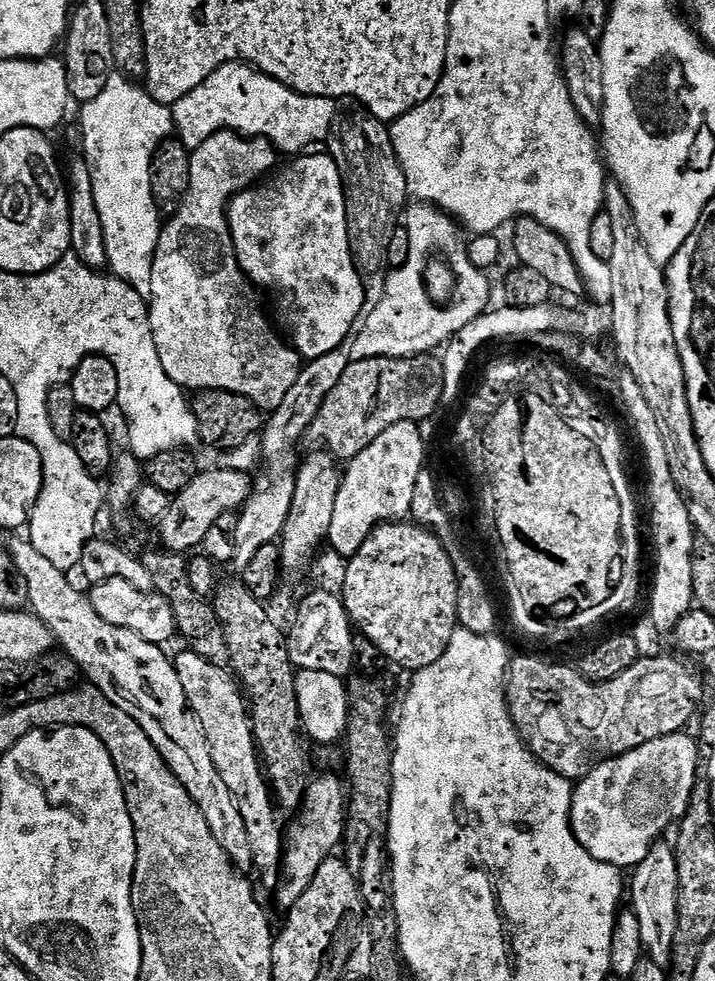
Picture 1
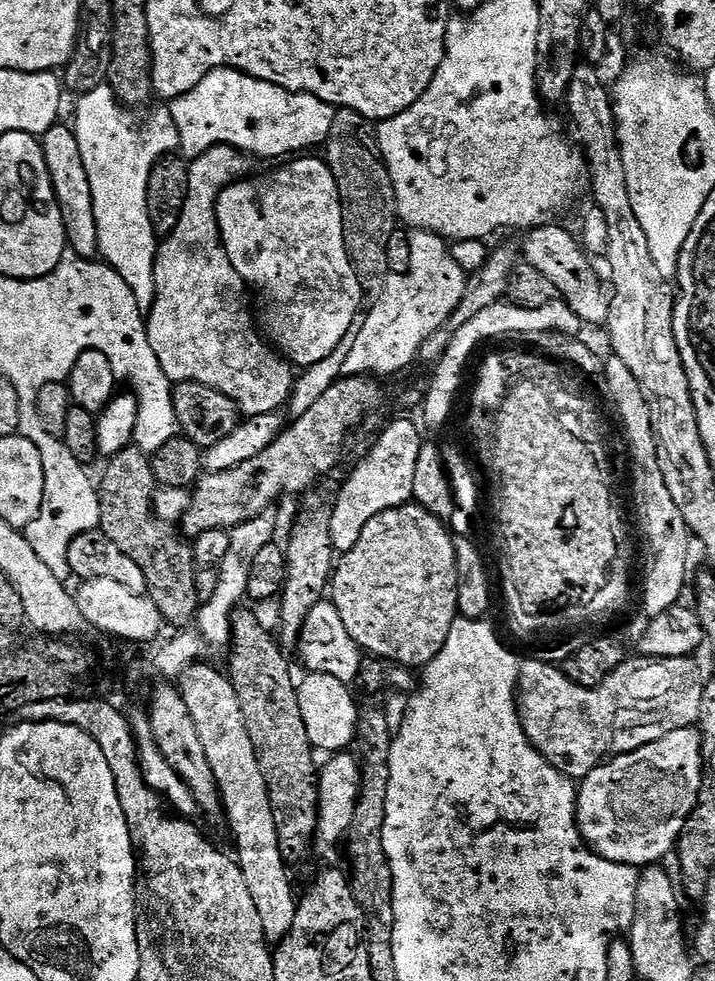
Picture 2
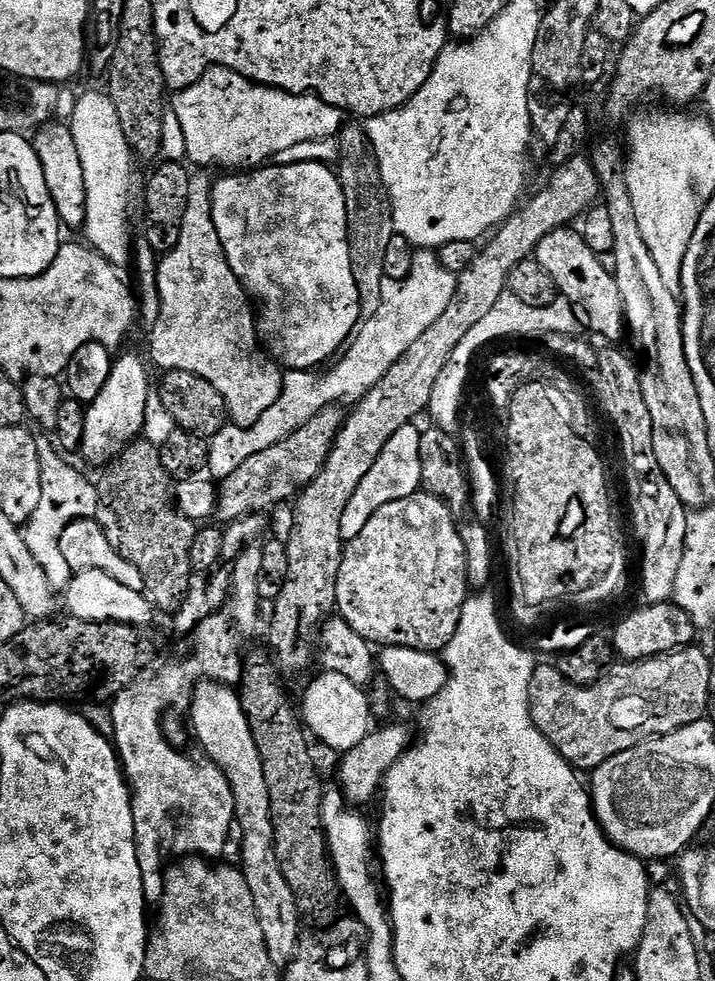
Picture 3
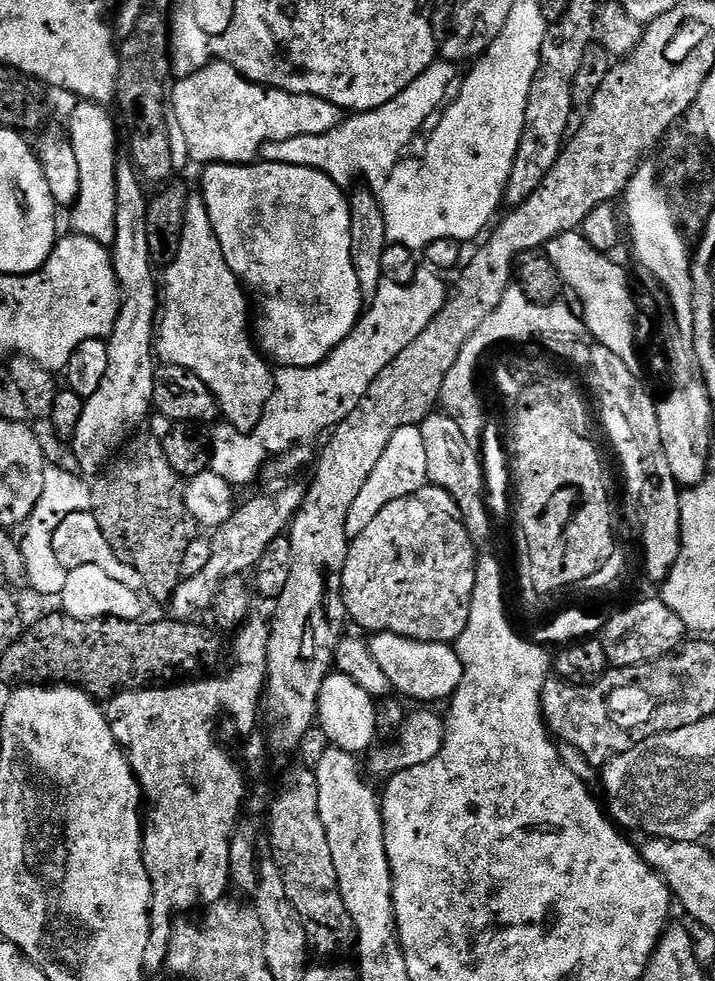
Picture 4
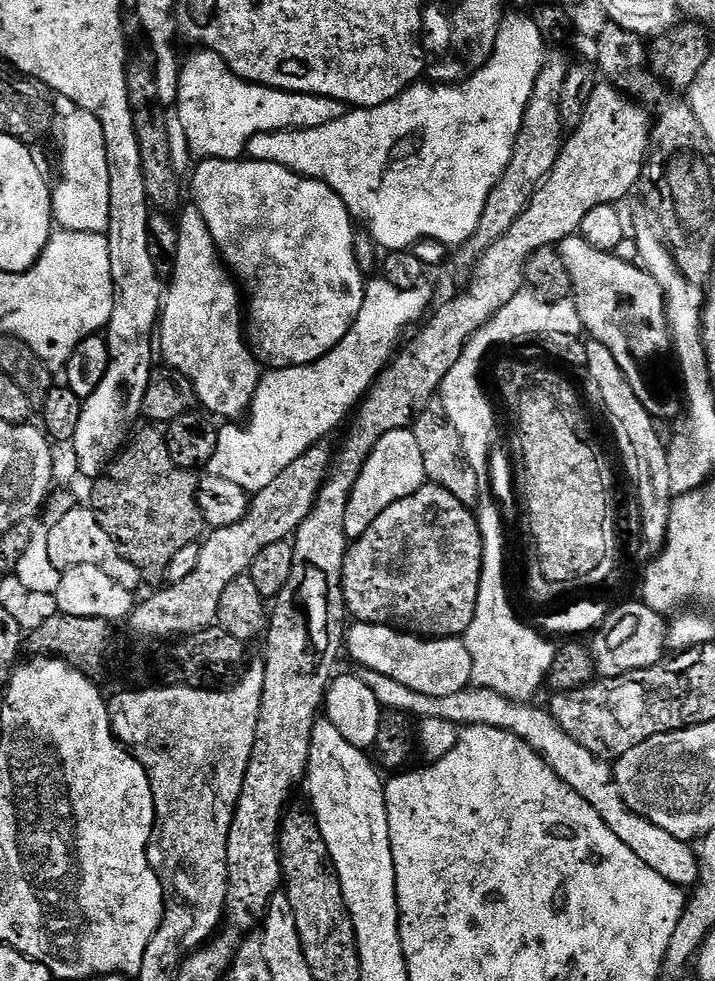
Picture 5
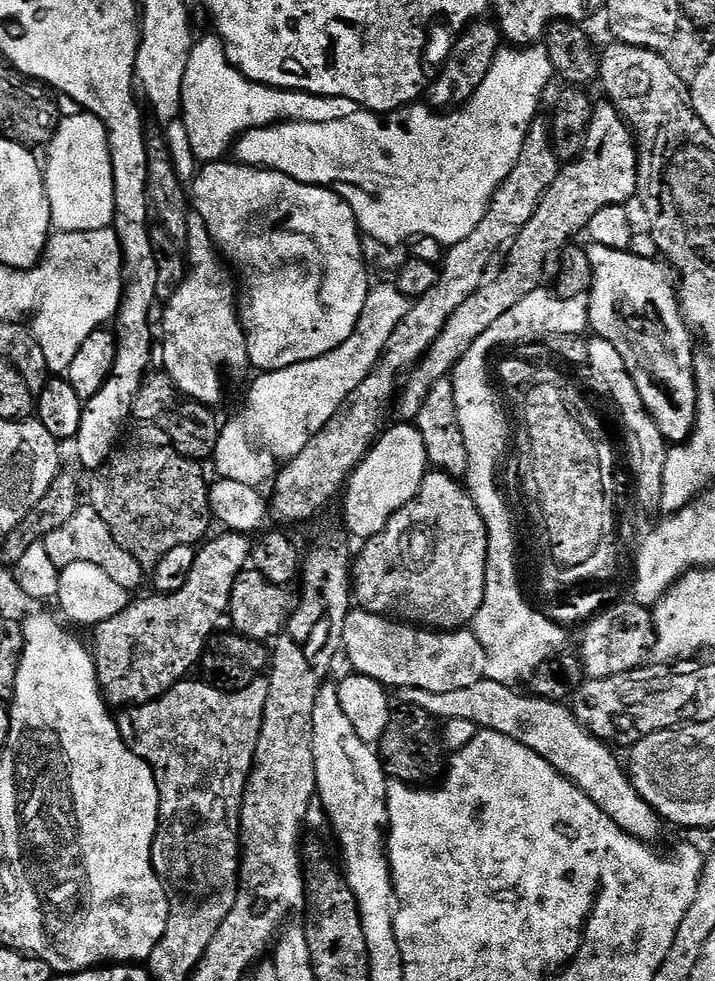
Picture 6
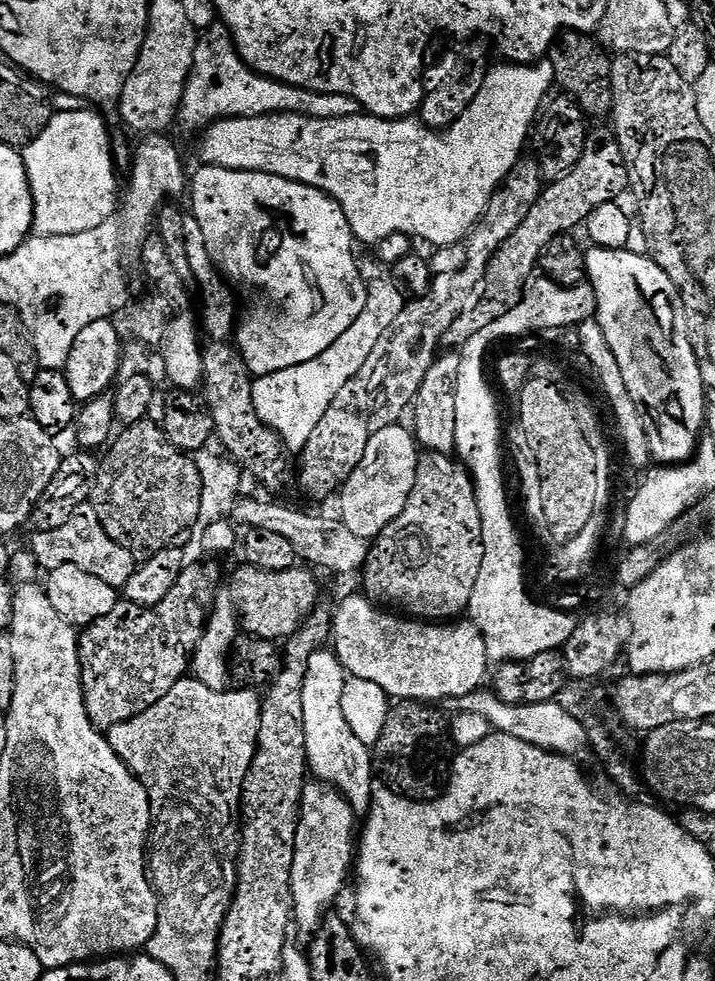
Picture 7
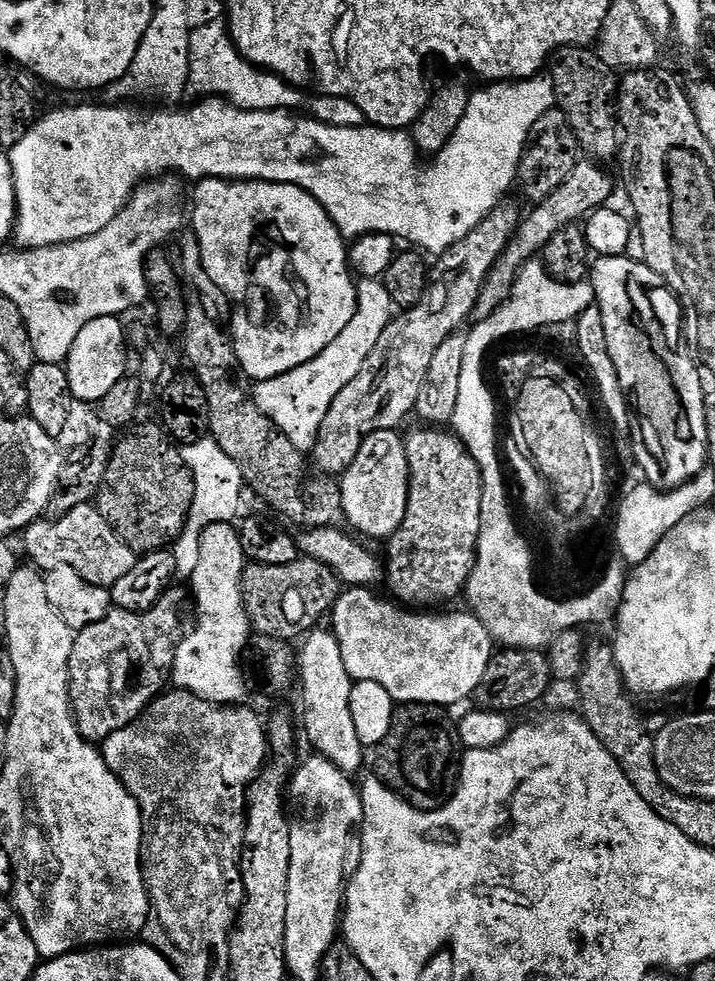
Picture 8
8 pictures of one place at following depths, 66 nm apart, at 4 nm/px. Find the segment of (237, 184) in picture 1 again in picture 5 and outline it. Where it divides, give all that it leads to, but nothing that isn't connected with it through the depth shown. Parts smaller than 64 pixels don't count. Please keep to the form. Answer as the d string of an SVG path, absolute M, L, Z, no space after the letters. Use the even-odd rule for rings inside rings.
M194 206L186 208L179 213L180 220L178 216L176 261L171 277L167 281L166 291L162 296L158 321L158 352L159 355L160 352L164 355L165 362L169 364L165 365L173 373L179 374L192 385L195 399L199 403L201 400L213 412L211 413L213 417L240 418L252 407L252 399L257 386L260 385L262 368L246 339L246 328L242 320L240 324L242 296L238 291L237 281L230 275L220 251L216 249L214 238L200 211Z

